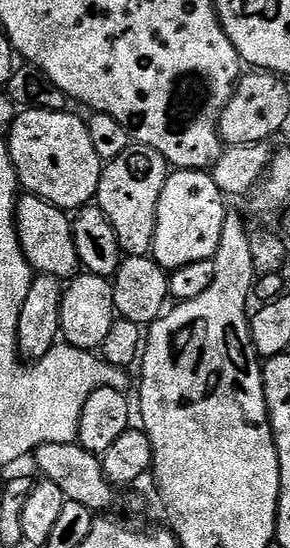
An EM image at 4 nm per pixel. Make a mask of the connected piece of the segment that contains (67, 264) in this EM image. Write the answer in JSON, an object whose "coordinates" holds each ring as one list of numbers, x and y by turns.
{"coordinates":[[24,193,17,198,16,232,22,245,22,253,32,266,33,272,49,275,61,281,71,281,81,274,82,268,78,249,74,245,72,224,69,212,47,203,42,197]]}

